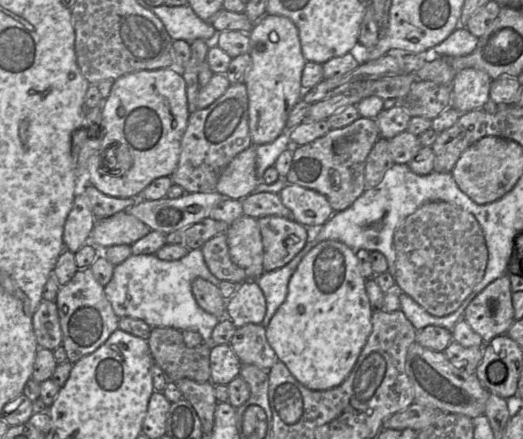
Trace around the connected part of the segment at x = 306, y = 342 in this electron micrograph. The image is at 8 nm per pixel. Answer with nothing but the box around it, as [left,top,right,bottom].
[265,240,372,391]

